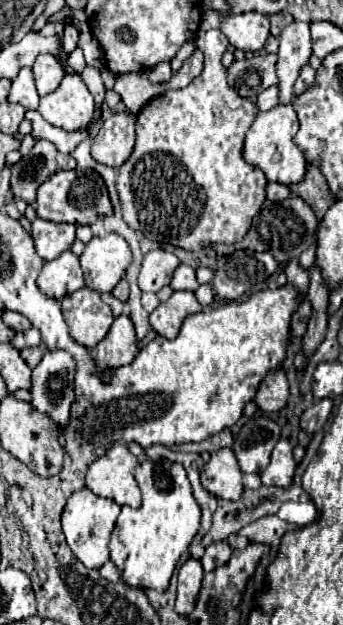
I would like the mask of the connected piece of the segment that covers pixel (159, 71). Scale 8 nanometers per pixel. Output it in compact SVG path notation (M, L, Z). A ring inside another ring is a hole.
M163 62L156 65L156 67L153 67L153 69L149 70L148 77L152 83L159 83L170 80L172 77L172 69L170 63Z

